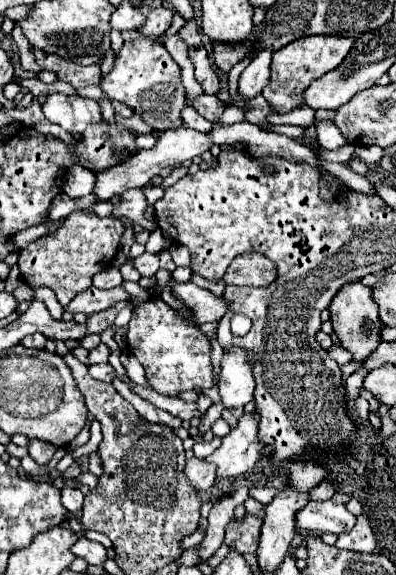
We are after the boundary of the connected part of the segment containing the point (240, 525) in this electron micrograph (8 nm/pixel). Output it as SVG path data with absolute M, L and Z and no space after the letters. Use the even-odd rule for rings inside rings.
M246 515L244 521L230 521L226 527L224 545L238 553L256 553L262 521L254 515Z

